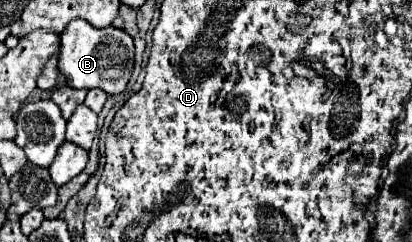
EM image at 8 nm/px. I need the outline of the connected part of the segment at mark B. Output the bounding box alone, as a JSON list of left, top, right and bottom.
[60,21,134,95]

